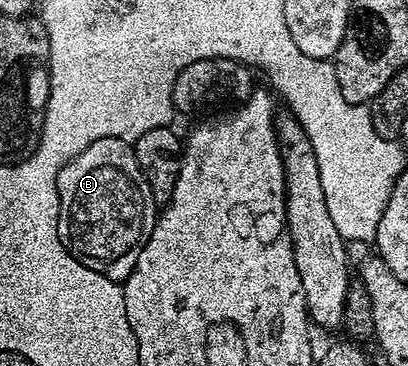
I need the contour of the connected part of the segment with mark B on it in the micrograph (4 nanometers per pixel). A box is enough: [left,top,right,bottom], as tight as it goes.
[56,136,158,282]

